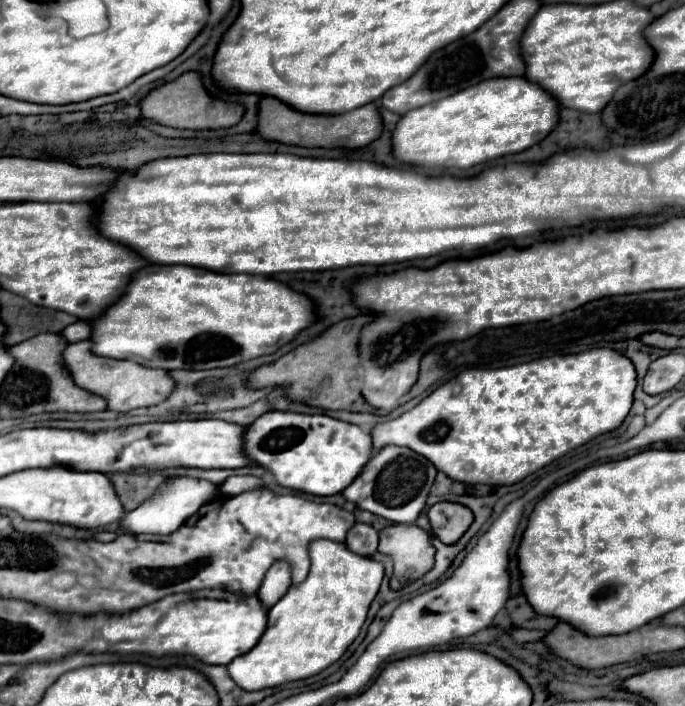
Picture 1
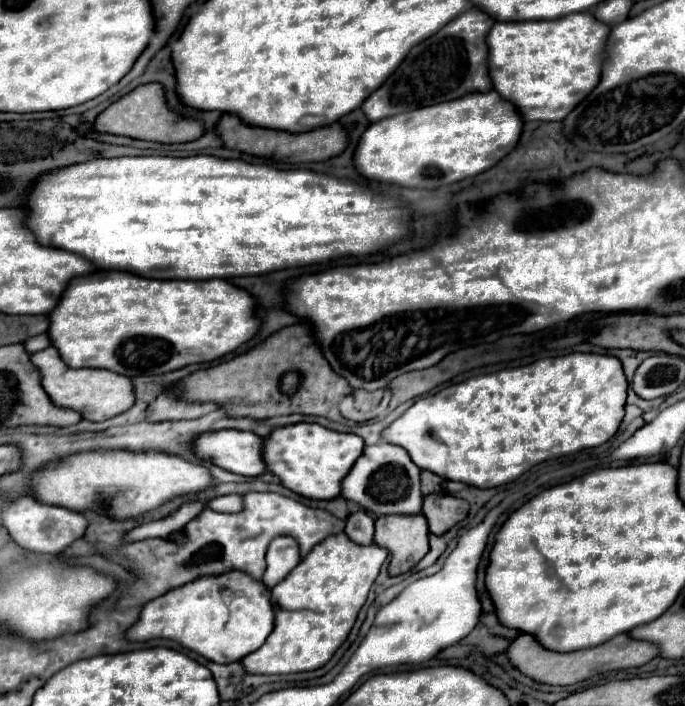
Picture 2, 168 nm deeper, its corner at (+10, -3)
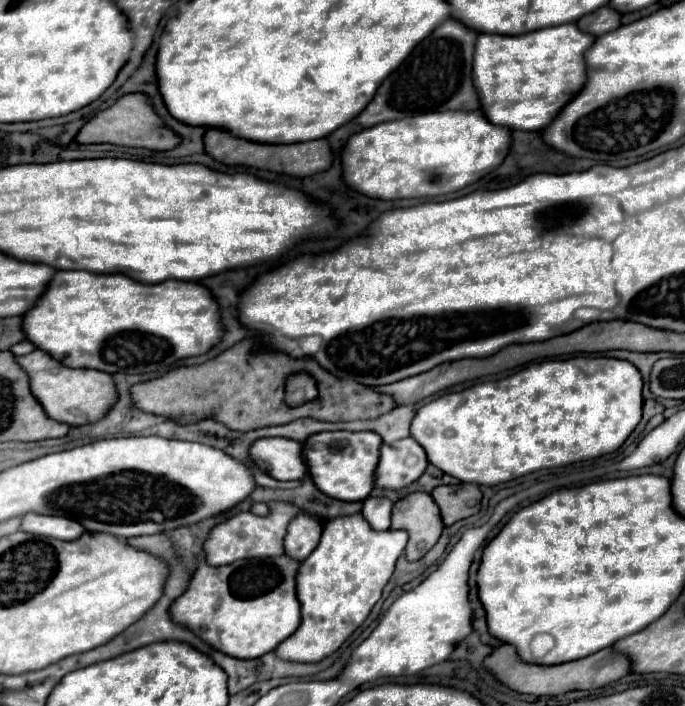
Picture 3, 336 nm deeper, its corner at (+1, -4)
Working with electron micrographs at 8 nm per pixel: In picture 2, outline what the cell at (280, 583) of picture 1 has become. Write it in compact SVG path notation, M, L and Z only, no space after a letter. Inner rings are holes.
M289 537L273 539L273 543L267 549L267 569L261 581L267 585L267 589L271 589L273 585L281 583L299 561L301 557L295 539Z

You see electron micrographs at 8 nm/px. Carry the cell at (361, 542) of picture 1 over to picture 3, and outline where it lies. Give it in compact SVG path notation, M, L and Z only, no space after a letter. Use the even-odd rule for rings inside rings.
M372 496L364 500L364 518L370 522L376 530L388 530L390 528L390 512L392 512L392 500L386 496Z

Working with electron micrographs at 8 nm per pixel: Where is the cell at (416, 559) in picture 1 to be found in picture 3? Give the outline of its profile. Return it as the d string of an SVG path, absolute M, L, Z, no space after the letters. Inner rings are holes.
M410 492L394 504L390 528L408 532L410 540L404 554L414 562L438 542L444 524L440 510L428 492Z

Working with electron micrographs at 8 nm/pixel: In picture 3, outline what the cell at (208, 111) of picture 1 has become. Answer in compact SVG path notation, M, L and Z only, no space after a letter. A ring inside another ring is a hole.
M126 94L118 98L108 110L98 112L92 120L88 120L74 138L80 144L118 144L118 146L132 146L132 148L148 148L148 150L170 150L174 148L180 138L168 130L158 114L146 104L146 96L142 94Z

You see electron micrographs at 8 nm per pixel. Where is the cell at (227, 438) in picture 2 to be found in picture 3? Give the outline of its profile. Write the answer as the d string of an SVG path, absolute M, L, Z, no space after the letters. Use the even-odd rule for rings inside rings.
M260 438L250 448L252 460L276 480L302 480L308 476L304 442L290 438Z

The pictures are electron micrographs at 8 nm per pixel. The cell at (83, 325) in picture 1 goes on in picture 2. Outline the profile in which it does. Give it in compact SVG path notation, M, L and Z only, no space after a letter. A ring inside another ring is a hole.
M47 333L37 335L37 337L31 337L29 341L25 341L25 349L27 349L29 353L37 353L37 351L43 351L43 349L47 349L47 347L51 347L51 339L49 339Z

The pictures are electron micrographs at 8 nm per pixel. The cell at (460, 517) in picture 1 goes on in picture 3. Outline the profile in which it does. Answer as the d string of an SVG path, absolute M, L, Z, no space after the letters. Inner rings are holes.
M456 484L456 486L436 486L432 498L438 504L444 524L450 526L462 518L468 518L480 510L482 492L476 484Z

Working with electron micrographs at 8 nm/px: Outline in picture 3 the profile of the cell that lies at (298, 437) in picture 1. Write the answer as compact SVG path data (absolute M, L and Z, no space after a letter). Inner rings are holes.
M320 432L304 442L304 458L310 468L310 478L328 496L336 500L366 500L374 488L374 472L380 458L382 438L376 432Z

